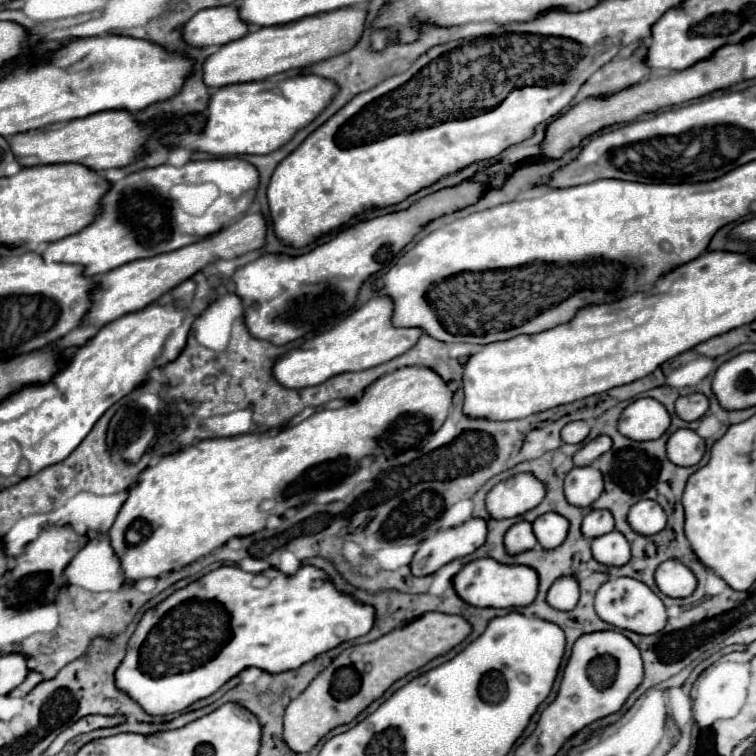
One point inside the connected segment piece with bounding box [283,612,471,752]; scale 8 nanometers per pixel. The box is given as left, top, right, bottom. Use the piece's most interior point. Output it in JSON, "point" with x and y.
{"point":[358,676]}

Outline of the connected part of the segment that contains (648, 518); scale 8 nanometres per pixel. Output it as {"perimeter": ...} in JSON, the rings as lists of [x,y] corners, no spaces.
{"perimeter":[[[641,500],[635,506],[631,506],[627,516],[629,526],[641,534],[641,536],[653,536],[661,532],[667,524],[667,516],[663,508],[653,500]]]}

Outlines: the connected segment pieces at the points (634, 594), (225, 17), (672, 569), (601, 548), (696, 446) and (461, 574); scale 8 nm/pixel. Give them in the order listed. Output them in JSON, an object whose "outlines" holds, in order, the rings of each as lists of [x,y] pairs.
{"outlines":[[[[617,578],[617,580],[609,580],[605,582],[595,596],[595,612],[601,620],[605,620],[607,624],[621,628],[621,630],[631,630],[637,634],[657,634],[665,628],[667,622],[667,612],[663,602],[659,600],[657,594],[653,594],[649,590],[649,586],[645,586],[639,580],[633,578]]],[[[237,6],[199,10],[183,30],[183,38],[193,46],[223,46],[241,34],[249,34],[249,26],[237,18]]],[[[677,560],[663,562],[655,572],[655,582],[659,590],[669,598],[687,598],[697,586],[693,572]]],[[[617,530],[603,534],[599,538],[593,538],[591,552],[593,552],[593,558],[605,566],[625,566],[631,560],[629,542]]],[[[677,430],[667,440],[667,454],[675,466],[695,466],[705,454],[705,442],[693,430]]],[[[479,558],[455,574],[453,588],[463,602],[477,608],[517,608],[529,606],[537,596],[537,574],[527,566],[505,566],[493,558]]]]}

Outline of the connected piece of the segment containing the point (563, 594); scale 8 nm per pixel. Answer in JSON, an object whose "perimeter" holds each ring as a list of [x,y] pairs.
{"perimeter":[[[559,578],[547,592],[547,602],[555,610],[573,610],[579,600],[579,586],[575,578]]]}

